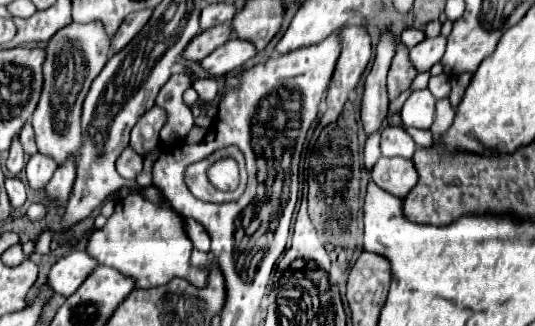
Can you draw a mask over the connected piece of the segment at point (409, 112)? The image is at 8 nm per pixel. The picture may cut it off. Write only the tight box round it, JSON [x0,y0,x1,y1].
[402,90,436,128]

